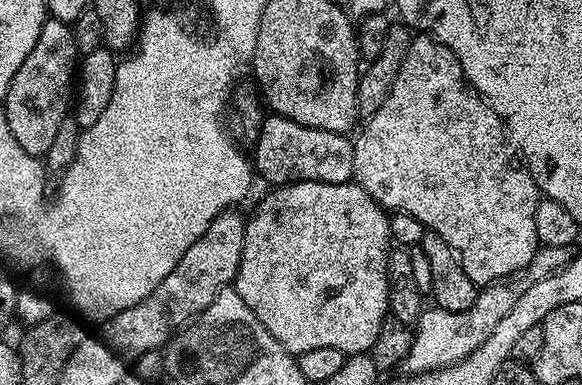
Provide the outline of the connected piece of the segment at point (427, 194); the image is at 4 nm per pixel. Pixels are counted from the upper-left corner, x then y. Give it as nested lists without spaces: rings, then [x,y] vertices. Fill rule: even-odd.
[[[427,34],[417,35],[402,62],[402,70],[398,70],[398,78],[394,78],[394,86],[390,90],[386,102],[382,102],[378,111],[367,117],[363,124],[359,129],[359,132],[361,131],[360,137],[355,137],[352,145],[354,150],[354,170],[352,174],[355,183],[361,184],[366,190],[366,194],[370,194],[370,198],[378,201],[381,208],[389,213],[405,212],[410,214],[414,218],[418,218],[418,222],[422,222],[422,226],[427,231],[438,234],[446,242],[450,242],[450,246],[455,250],[456,257],[462,262],[466,274],[470,274],[470,278],[478,286],[487,286],[503,281],[505,278],[512,278],[508,276],[514,275],[519,268],[520,271],[527,269],[528,264],[534,258],[534,254],[538,251],[538,241],[534,230],[534,210],[538,199],[536,183],[533,182],[532,175],[529,174],[527,167],[522,163],[521,157],[508,135],[508,130],[504,127],[504,121],[472,89],[468,79],[464,76],[458,58],[445,44],[438,42],[433,36]]]

